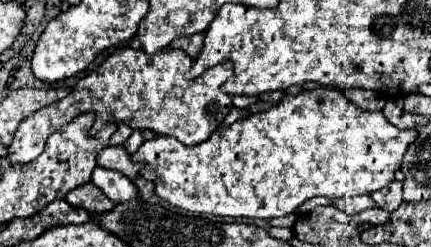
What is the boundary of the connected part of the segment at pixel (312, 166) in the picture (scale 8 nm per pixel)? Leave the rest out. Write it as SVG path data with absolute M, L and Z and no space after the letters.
M313 89L313 91L301 91L299 95L287 95L279 105L275 105L269 111L263 113L253 113L245 119L235 121L229 127L217 129L207 141L195 145L195 147L187 147L183 143L179 143L175 137L157 137L151 139L147 143L143 143L143 147L139 147L139 151L135 151L131 155L131 159L135 163L141 163L141 177L149 179L155 183L155 195L159 195L161 199L165 199L167 203L181 207L185 211L193 211L193 213L211 213L211 215L219 215L219 217L247 217L247 219L273 219L273 217L283 217L289 215L293 211L297 211L299 205L303 205L307 199L323 195L323 197L331 197L331 199L339 199L339 197L355 197L355 195L369 195L377 189L383 189L387 183L393 181L395 171L401 167L403 155L407 151L407 147L415 141L415 129L407 129L401 131L397 127L393 127L385 115L381 111L363 111L357 105L349 103L345 99L345 93L335 91L335 89Z

